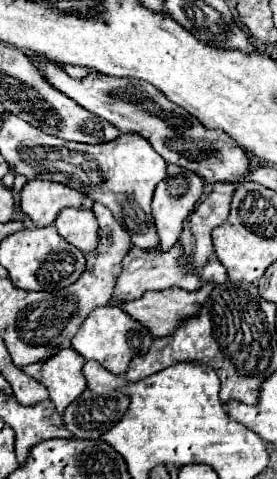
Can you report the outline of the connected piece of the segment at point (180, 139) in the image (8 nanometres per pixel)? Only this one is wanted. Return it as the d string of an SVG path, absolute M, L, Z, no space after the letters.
M48 61L42 67L42 74L53 87L88 112L108 120L124 134L130 132L146 138L168 164L178 164L186 170L192 170L200 174L208 184L238 184L250 172L248 152L238 146L238 142L228 138L228 134L224 134L222 130L208 130L200 126L200 122L192 118L192 114L180 110L180 106L172 106L172 102L168 102L168 98L164 98L160 90L148 86L148 82L140 82L136 78L112 78L100 72L90 72L86 78L78 82L74 80L73 87L69 87L69 76L61 68Z

